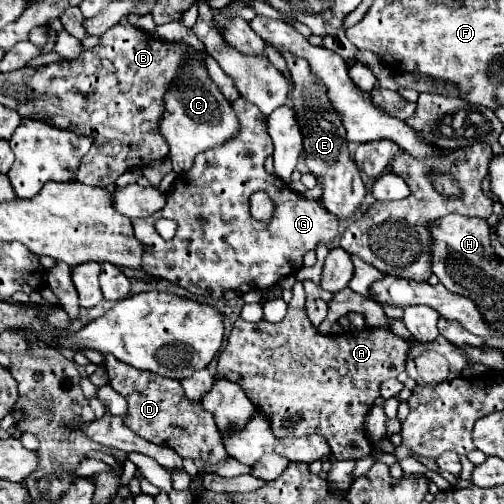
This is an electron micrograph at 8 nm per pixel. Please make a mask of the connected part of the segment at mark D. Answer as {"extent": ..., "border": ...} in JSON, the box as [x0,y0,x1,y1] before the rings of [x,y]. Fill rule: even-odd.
{"extent":[104,355,230,467],"border":[[[104,355],[104,359],[110,385],[118,393],[122,393],[128,401],[128,417],[124,423],[136,435],[156,445],[168,445],[180,457],[192,457],[212,467],[230,459],[230,455],[222,445],[214,419],[206,409],[202,409],[202,405],[190,405],[190,401],[186,401],[180,381],[154,377],[154,373],[142,373],[138,369],[130,369],[130,365],[122,365],[122,361],[114,361],[114,357]]]}

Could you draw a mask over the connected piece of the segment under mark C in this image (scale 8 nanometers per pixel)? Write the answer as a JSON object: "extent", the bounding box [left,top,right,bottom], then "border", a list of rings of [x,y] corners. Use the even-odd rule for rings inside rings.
{"extent":[160,65,240,173],"border":[[[190,65],[182,77],[178,77],[178,85],[166,93],[166,113],[162,117],[160,133],[166,137],[170,145],[170,159],[176,173],[186,173],[194,165],[194,157],[218,145],[224,145],[232,137],[238,135],[240,123],[232,109],[232,105],[224,99],[220,89],[210,81],[206,69],[198,69],[198,65]]]}

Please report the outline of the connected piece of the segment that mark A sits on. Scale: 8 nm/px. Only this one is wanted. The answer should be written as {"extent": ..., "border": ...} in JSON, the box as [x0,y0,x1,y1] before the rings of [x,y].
{"extent":[216,281,408,461],"border":[[[296,281],[292,287],[292,301],[288,307],[288,315],[284,321],[272,325],[268,321],[248,323],[238,319],[232,327],[232,333],[228,337],[228,345],[218,357],[216,365],[216,377],[228,379],[238,383],[248,399],[256,405],[260,413],[264,413],[270,419],[272,433],[282,437],[302,437],[312,433],[322,433],[334,453],[334,459],[346,461],[346,459],[360,459],[366,457],[372,447],[364,431],[364,417],[374,405],[374,401],[380,397],[380,385],[386,379],[398,377],[398,371],[404,371],[406,359],[408,359],[408,343],[386,331],[386,329],[362,329],[362,331],[348,331],[348,333],[334,333],[334,335],[322,335],[316,331],[316,327],[310,323],[308,317],[302,317],[298,309],[304,309],[304,289],[302,283]]]}

